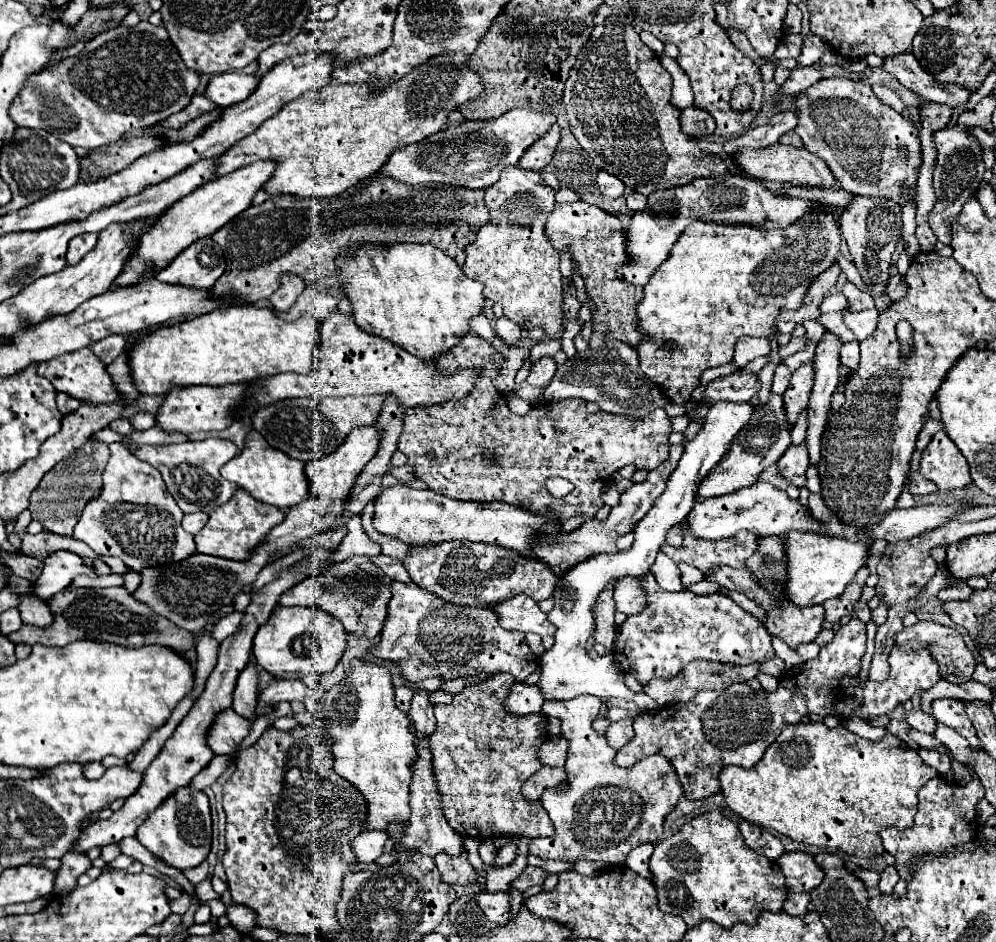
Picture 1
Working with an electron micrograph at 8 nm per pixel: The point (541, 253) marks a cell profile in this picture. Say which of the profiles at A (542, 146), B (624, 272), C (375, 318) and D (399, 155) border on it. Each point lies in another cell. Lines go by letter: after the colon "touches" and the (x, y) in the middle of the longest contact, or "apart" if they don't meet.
A: touches (526, 168)
B: apart
C: touches (473, 280)
D: touches (499, 175)

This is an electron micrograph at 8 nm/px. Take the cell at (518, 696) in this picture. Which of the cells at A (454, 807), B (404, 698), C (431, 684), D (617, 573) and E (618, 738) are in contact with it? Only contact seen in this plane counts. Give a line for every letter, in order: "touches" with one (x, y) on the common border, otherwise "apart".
A: touches (512, 712)
B: apart
C: apart
D: touches (540, 692)
E: apart

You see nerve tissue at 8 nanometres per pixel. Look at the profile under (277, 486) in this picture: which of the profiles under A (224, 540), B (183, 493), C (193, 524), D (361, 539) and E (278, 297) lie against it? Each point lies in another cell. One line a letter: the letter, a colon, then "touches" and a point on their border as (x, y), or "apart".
A: touches (260, 500)
B: touches (224, 476)
C: apart
D: apart
E: apart

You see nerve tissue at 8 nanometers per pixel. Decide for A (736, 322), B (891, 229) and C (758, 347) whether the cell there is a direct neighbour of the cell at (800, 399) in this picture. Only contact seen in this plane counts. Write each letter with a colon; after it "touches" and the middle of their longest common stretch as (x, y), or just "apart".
A: apart
B: apart
C: apart

